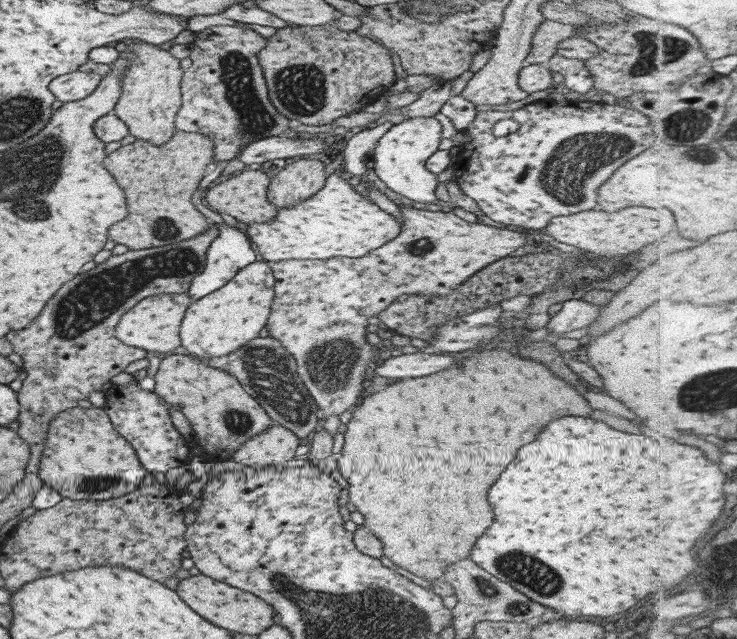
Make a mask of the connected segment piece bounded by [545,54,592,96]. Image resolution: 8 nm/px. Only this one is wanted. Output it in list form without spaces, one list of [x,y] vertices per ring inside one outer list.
[[[553,54],[546,61],[547,70],[559,72],[563,76],[561,88],[563,90],[577,92],[577,94],[585,95],[592,88],[591,74],[585,70],[583,60],[575,60],[575,58],[565,58],[559,54]]]

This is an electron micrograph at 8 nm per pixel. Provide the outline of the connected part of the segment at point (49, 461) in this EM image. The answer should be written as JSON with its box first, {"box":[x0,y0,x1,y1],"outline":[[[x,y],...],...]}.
{"box":[38,407,148,501],"outline":[[[102,407],[75,408],[56,415],[47,426],[39,462],[38,477],[43,484],[56,490],[62,498],[99,501],[117,498],[135,491],[148,470],[137,460],[133,447],[112,427]]]}

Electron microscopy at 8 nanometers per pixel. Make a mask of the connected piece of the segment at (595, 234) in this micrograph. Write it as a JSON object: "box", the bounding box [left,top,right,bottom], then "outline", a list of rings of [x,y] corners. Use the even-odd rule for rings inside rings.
{"box":[543,208,675,256],"outline":[[[597,208],[576,212],[567,216],[556,216],[549,219],[543,227],[543,233],[557,242],[575,246],[583,252],[615,256],[635,252],[657,238],[667,238],[675,230],[675,216],[671,210],[651,210],[651,208],[625,208],[619,212],[599,212]]]}

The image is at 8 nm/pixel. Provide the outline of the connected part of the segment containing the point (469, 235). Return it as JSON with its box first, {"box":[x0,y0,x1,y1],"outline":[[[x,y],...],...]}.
{"box":[266,204,530,418],"outline":[[[399,204],[399,214],[403,218],[400,231],[391,242],[367,252],[361,258],[327,258],[326,260],[283,260],[270,264],[274,283],[274,298],[266,321],[269,336],[291,355],[295,362],[296,380],[301,380],[311,398],[316,402],[320,418],[339,416],[353,408],[362,397],[359,393],[365,372],[375,357],[379,347],[370,346],[365,340],[367,320],[377,316],[391,301],[405,295],[421,297],[441,297],[467,281],[471,274],[479,272],[483,266],[500,258],[508,257],[513,250],[521,248],[530,240],[518,231],[503,226],[487,226],[470,223],[449,212],[420,206]]]}

